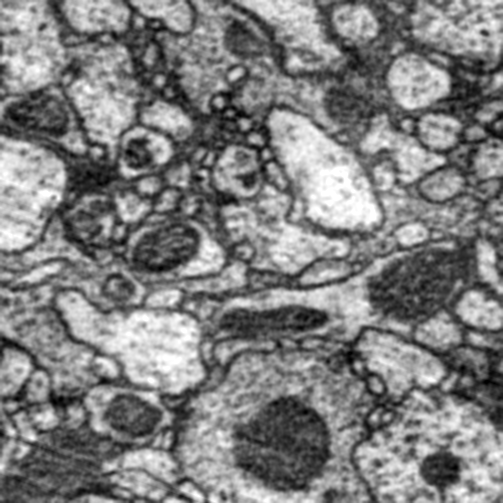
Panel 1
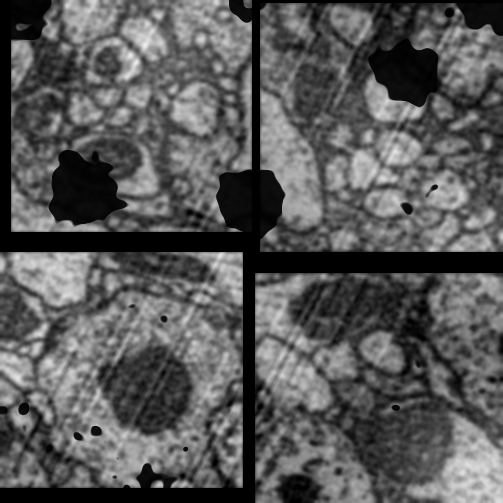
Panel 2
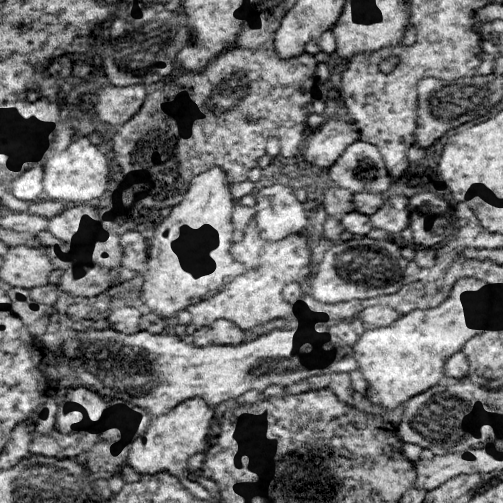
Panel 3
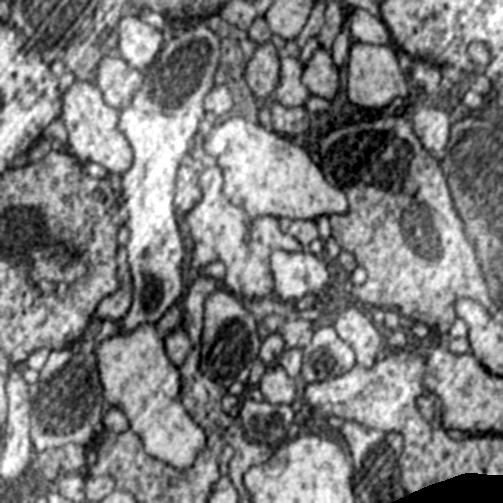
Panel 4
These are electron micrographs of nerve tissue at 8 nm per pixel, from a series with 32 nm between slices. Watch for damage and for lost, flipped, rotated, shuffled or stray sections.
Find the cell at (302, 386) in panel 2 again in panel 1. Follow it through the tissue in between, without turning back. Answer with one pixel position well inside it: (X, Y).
(401, 365)

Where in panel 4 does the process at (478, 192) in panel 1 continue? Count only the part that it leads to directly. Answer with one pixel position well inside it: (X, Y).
(259, 32)

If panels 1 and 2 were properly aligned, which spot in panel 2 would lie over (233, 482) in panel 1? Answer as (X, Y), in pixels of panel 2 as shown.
(85, 408)

